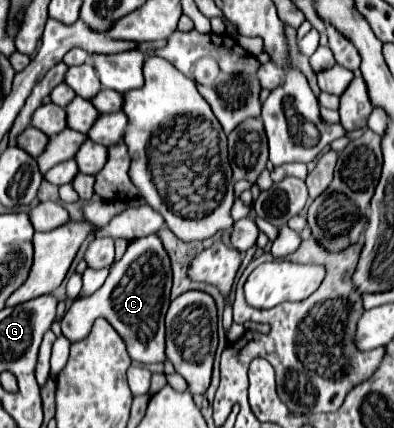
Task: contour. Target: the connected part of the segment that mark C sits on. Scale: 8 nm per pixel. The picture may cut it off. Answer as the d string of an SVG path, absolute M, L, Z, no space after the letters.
M156 234L136 238L128 244L124 256L116 260L110 268L106 282L90 296L76 298L62 318L62 334L70 342L78 342L88 336L92 322L102 316L124 340L132 360L150 364L164 362L164 314L170 304L172 270L170 258Z

